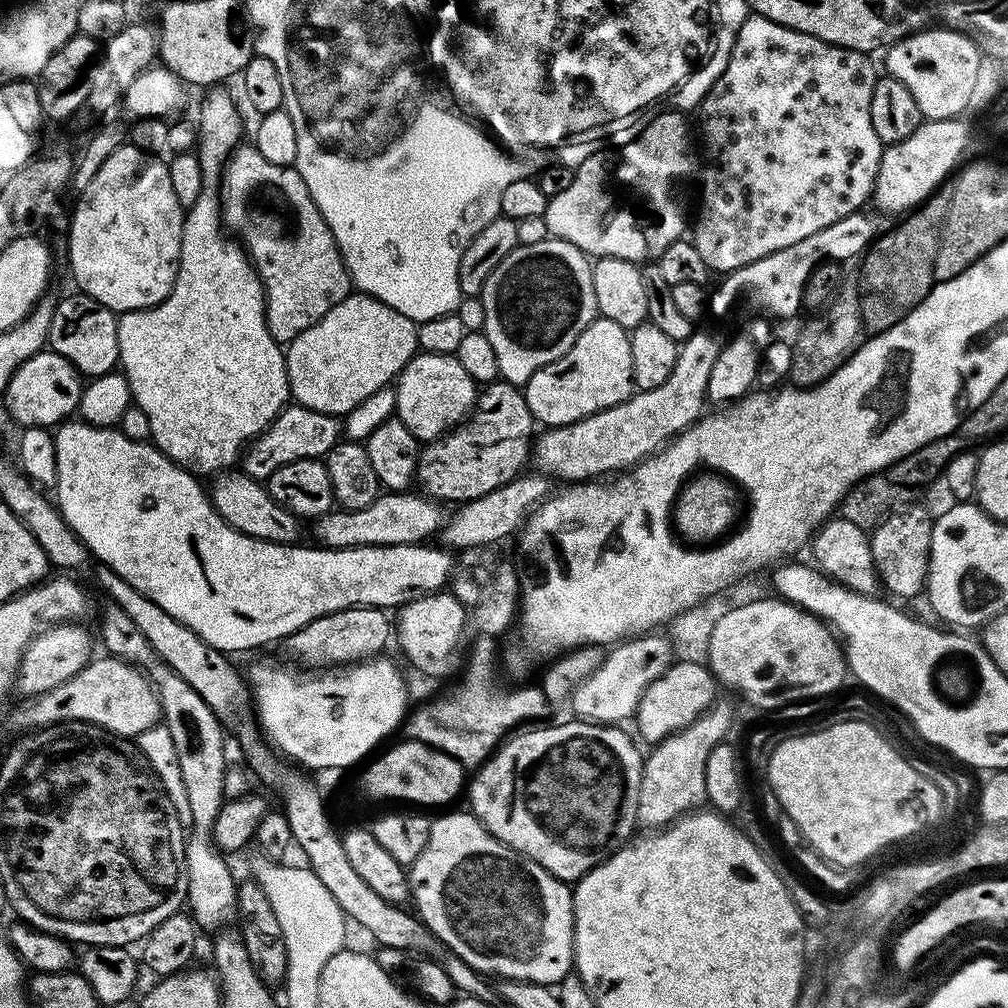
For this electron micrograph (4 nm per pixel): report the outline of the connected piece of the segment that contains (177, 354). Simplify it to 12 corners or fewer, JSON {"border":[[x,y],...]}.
{"border":[[224,86],[176,281],[118,319],[150,440],[231,469],[290,400],[264,284],[222,227],[241,143]]}

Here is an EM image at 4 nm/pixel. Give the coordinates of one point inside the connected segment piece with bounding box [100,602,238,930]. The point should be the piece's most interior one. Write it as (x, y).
(197, 735)

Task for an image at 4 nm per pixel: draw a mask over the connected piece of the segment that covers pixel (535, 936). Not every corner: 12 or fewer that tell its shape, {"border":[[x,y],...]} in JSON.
{"border":[[432,820],[411,903],[458,958],[549,986],[573,889],[484,829]]}

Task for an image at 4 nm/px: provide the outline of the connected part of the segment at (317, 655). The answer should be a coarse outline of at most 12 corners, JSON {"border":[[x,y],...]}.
{"border":[[344,608],[286,647],[304,666],[347,666],[385,651],[383,608]]}

